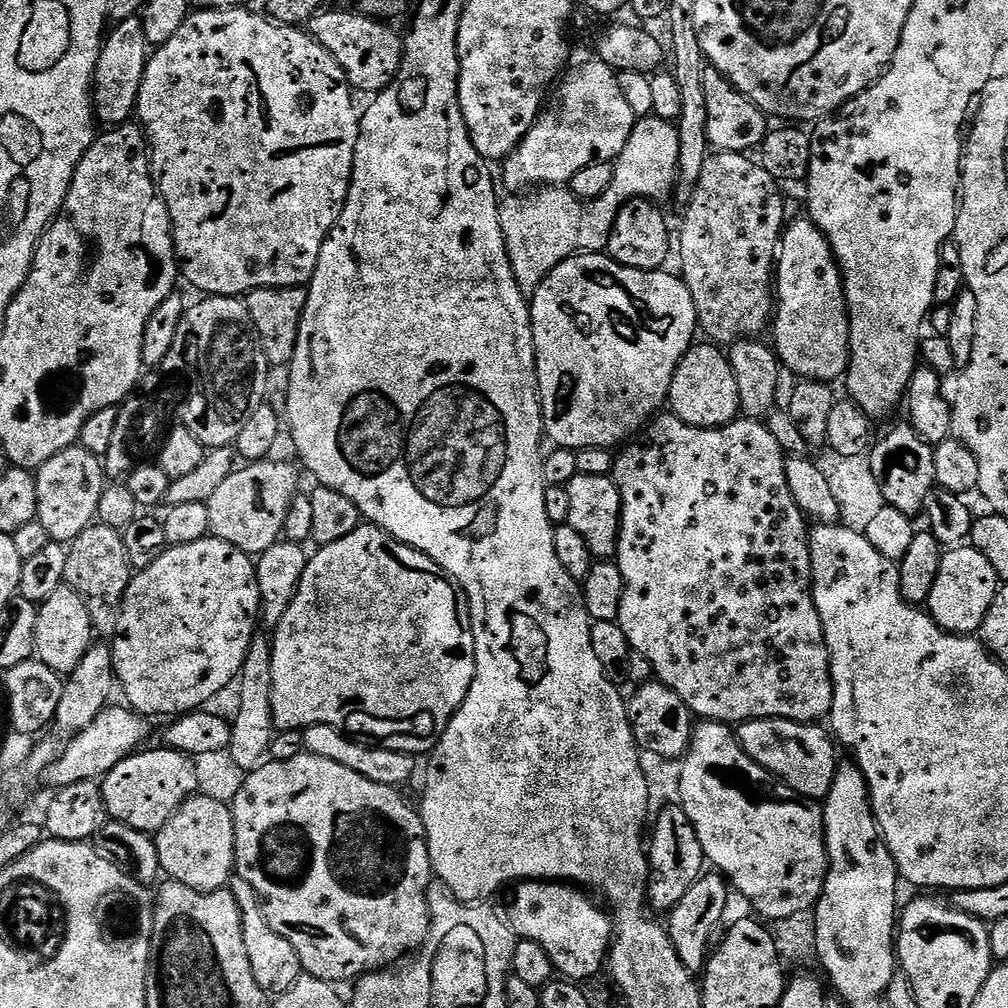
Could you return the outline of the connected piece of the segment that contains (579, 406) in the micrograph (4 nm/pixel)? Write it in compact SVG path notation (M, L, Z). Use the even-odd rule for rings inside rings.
M590 252L578 256L571 256L569 260L562 261L558 266L554 266L554 270L550 270L550 274L538 286L538 290L530 297L530 307L532 310L532 329L534 330L534 350L536 351L536 377L538 378L538 386L540 387L540 408L544 411L544 430L547 439L554 441L561 448L570 448L579 450L581 448L612 448L620 446L629 438L635 437L661 411L660 407L665 407L668 391L670 390L670 382L676 373L678 362L688 353L688 349L692 347L698 336L698 321L696 319L696 307L694 306L694 298L690 298L690 290L684 285L683 279L679 275L671 276L668 270L657 270L654 272L643 272L642 270L634 270L622 266L618 261L612 259L607 254L598 252Z

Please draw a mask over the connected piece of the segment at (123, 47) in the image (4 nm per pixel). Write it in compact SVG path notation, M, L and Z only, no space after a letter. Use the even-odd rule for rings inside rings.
M131 16L126 22L111 25L100 47L96 72L92 75L92 107L99 123L101 120L104 126L119 126L133 119L149 55L150 45L140 16Z

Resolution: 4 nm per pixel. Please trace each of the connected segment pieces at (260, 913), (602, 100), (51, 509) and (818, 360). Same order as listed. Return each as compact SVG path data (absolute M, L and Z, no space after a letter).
M233 875L230 881L230 891L238 902L238 910L242 914L242 938L246 942L246 954L250 957L250 970L254 970L254 978L262 990L273 997L281 996L294 982L298 982L302 975L298 950L277 934L270 926L270 921L264 913L264 906L257 896L254 886L246 882L246 878Z
M599 58L586 61L581 68L574 68L559 81L555 89L556 97L554 97L555 92L551 97L552 105L550 105L550 100L547 107L541 111L540 117L534 122L532 129L526 134L523 142L509 154L507 160L503 161L504 184L512 191L509 193L523 193L520 191L530 187L531 184L571 185L574 174L578 174L578 170L583 170L585 166L591 164L615 161L615 156L617 159L623 153L638 117L634 114L634 110L630 110L630 105L627 104L626 97L622 94L617 69L611 68L605 60Z
M73 446L54 454L50 462L35 469L34 475L38 490L36 518L42 522L42 527L49 532L53 542L67 546L74 538L78 538L78 534L82 534L82 530L86 530L88 525L96 520L98 502L102 502L102 494L106 487L105 461L101 457L90 454L90 450Z
M810 218L785 227L774 269L774 347L780 363L806 380L833 382L848 370L848 303L830 242Z

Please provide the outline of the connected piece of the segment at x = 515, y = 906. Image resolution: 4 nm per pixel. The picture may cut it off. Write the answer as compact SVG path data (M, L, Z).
M526 880L517 883L511 892L512 897L509 898L508 905L502 908L508 927L519 939L538 942L538 946L542 946L542 950L550 954L553 969L563 979L585 982L584 980L598 975L600 971L602 973L605 971L606 957L609 955L614 939L614 920L603 907L600 909L591 900L593 897L585 889L575 884L555 880Z

